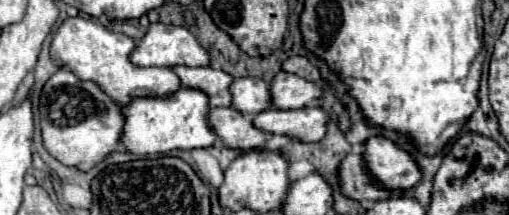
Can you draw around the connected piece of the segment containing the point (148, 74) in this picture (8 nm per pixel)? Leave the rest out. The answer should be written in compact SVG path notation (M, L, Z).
M76 16L66 18L58 26L50 44L50 52L52 60L62 62L62 66L70 68L76 76L80 76L80 80L92 80L94 84L98 84L100 90L116 100L116 104L120 106L128 104L132 98L138 96L162 98L176 92L180 88L180 80L170 68L140 68L128 60L134 44L136 42L124 34L116 34L102 24Z

